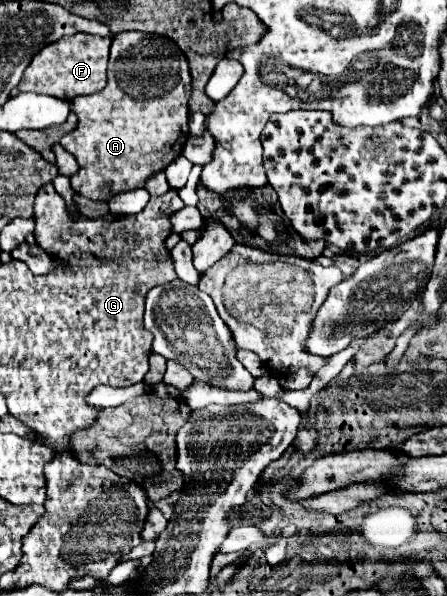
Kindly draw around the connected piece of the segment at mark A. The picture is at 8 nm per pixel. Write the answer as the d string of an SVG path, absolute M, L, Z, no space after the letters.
M145 32L117 34L111 44L107 78L105 90L89 96L77 96L77 100L71 102L71 110L78 117L78 126L60 141L61 146L71 152L81 166L77 176L71 180L73 190L95 202L107 202L121 192L143 188L147 178L165 170L181 154L181 148L189 138L187 102L191 96L191 74L185 54L181 54L177 44L169 38Z

